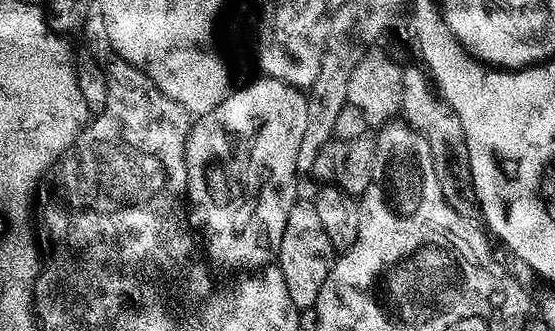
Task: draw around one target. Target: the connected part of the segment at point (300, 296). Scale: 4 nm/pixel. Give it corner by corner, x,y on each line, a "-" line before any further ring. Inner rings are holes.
296,199
287,215
285,234
281,234
281,242
277,249
279,272
283,275
281,287
285,289
288,298
295,303
296,308
314,309
317,298
321,294
321,286
325,286
325,278
331,272
335,255
335,247
325,235
325,229
321,227
321,217
318,216
314,203
310,199

